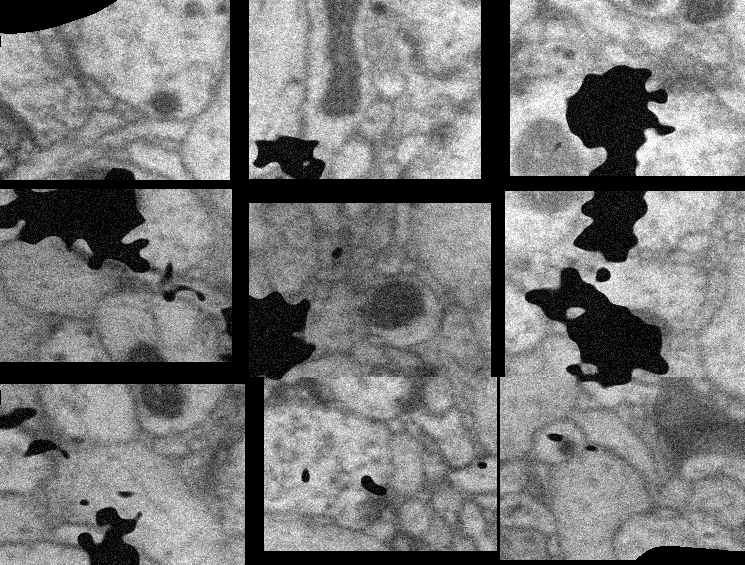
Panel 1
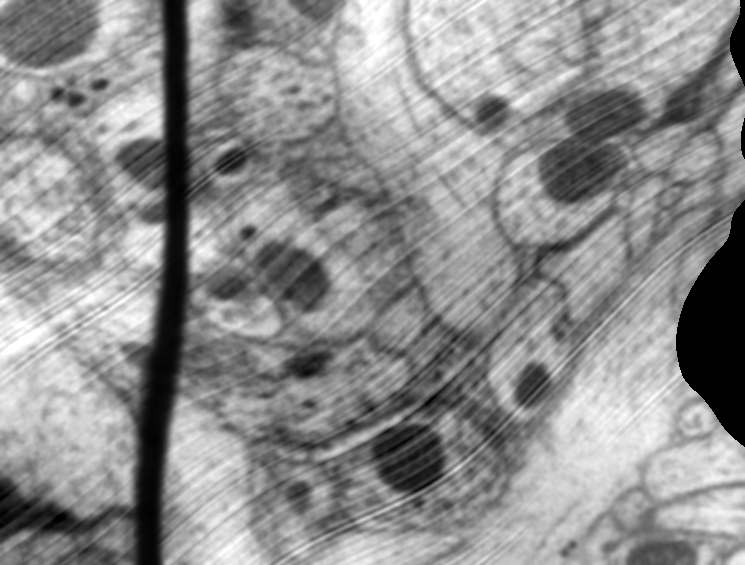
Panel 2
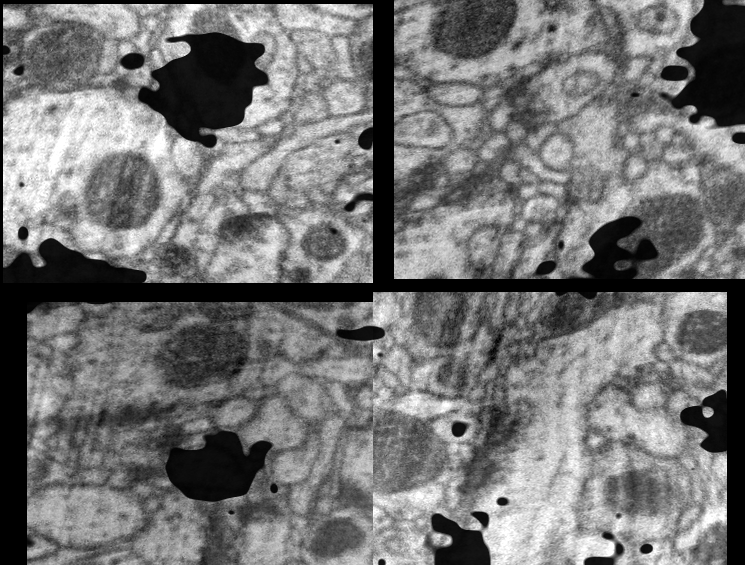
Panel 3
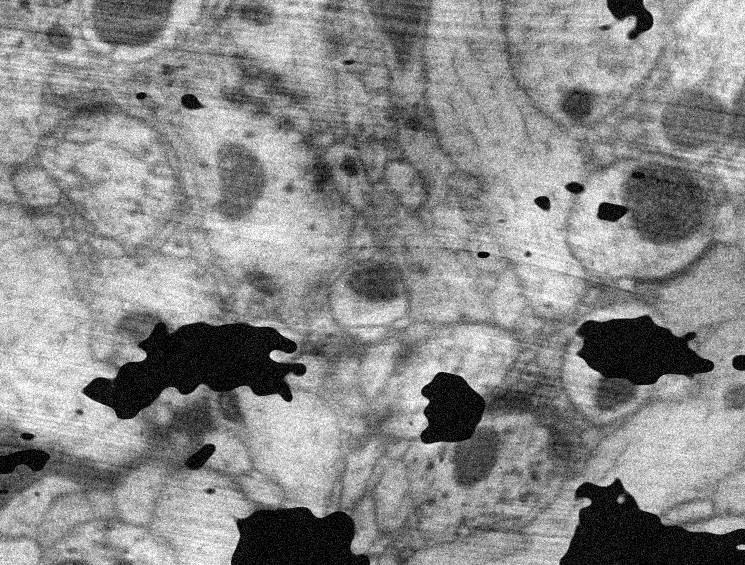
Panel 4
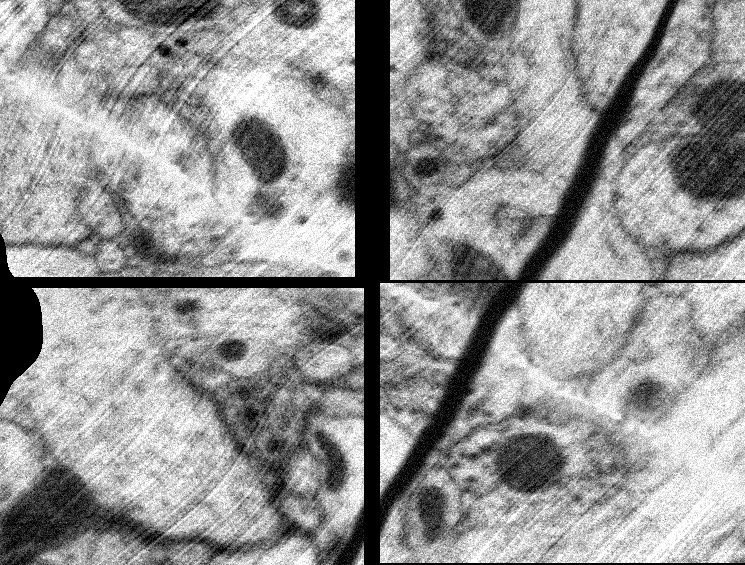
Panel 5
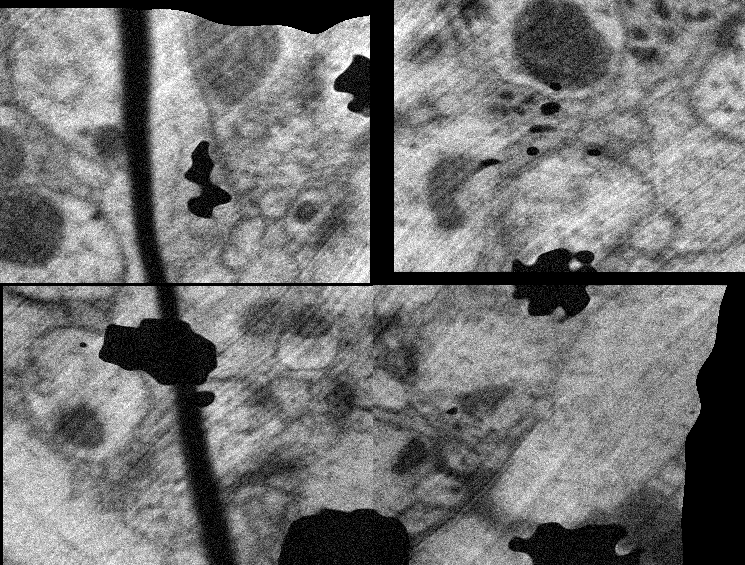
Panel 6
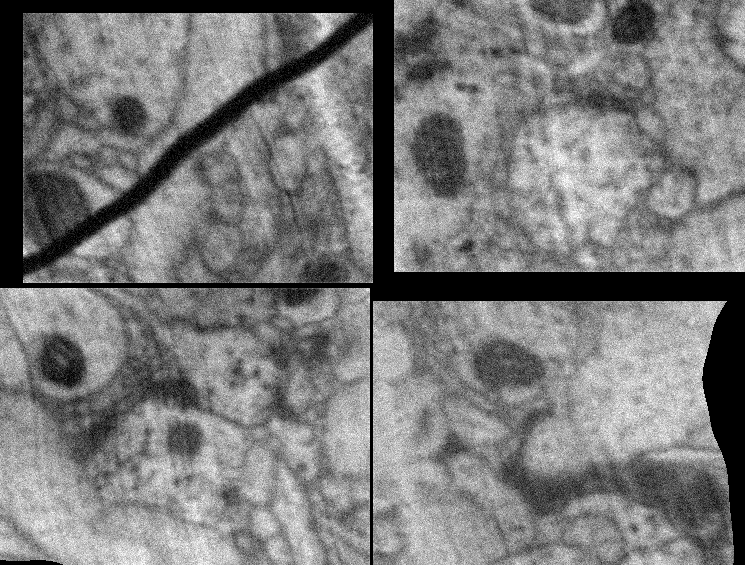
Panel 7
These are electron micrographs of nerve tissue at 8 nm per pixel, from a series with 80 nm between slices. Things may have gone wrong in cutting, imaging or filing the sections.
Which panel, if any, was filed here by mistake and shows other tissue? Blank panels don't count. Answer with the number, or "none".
3

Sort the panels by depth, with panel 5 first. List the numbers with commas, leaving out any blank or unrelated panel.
5, 2, 6, 4, 7, 1

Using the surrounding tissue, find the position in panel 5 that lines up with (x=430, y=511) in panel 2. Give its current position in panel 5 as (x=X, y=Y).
(x=544, y=507)

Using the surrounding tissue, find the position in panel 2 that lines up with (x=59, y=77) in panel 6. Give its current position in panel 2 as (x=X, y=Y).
(x=534, y=54)

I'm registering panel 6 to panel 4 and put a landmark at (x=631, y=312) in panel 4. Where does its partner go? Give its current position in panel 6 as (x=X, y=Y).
(x=66, y=336)

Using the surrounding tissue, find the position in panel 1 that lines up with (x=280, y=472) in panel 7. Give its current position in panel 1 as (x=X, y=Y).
(x=431, y=466)

